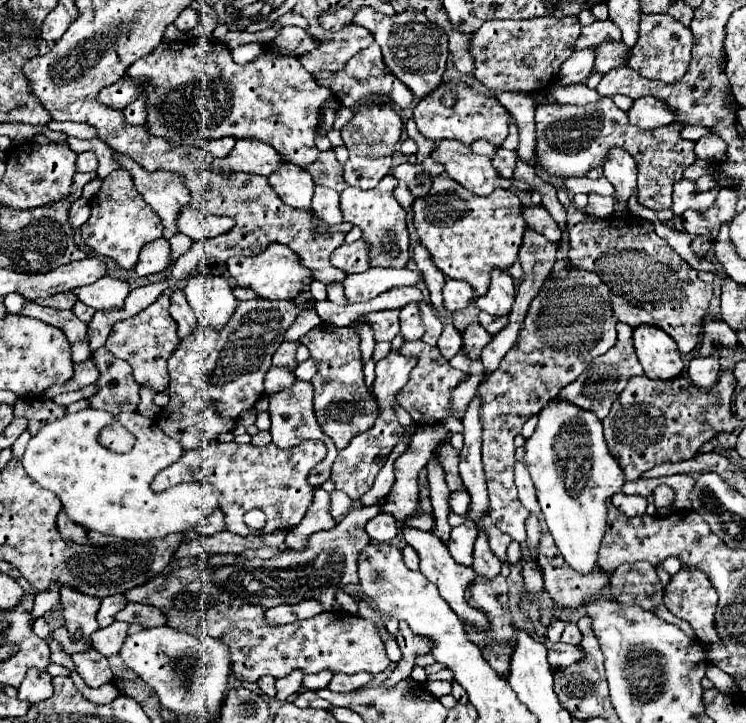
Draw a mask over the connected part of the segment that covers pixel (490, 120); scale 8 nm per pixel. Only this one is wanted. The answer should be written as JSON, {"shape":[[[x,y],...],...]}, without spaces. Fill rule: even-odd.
{"shape":[[[444,82],[440,84],[438,90],[434,90],[430,96],[420,100],[414,108],[414,120],[424,138],[430,140],[440,140],[440,138],[450,138],[450,140],[460,140],[464,144],[470,144],[478,138],[486,138],[494,146],[502,146],[508,134],[508,124],[512,116],[508,110],[494,98],[486,96],[482,92],[470,90],[466,84],[456,84],[456,82]],[[446,92],[456,94],[456,104],[452,108],[446,108],[442,104],[442,98]]]}

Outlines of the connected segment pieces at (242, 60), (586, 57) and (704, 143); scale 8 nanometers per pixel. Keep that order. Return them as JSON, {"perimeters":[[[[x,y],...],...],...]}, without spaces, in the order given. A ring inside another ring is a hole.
{"perimeters":[[[[254,42],[254,44],[242,44],[242,46],[238,46],[238,48],[234,48],[232,50],[232,58],[234,58],[234,62],[236,64],[240,64],[240,66],[246,66],[248,62],[252,62],[256,56],[260,56],[262,52],[264,52],[264,44],[258,44],[258,42]]],[[[578,50],[574,52],[560,68],[560,72],[554,76],[556,84],[570,86],[584,82],[594,68],[594,50]]],[[[706,134],[706,136],[702,136],[702,138],[696,142],[696,156],[702,158],[702,160],[724,162],[724,160],[726,160],[724,152],[726,152],[726,144],[724,144],[720,138],[712,136],[712,134]]]]}

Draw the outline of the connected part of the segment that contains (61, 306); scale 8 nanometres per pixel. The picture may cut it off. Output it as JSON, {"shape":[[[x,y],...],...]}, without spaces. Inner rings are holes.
{"shape":[[[60,292],[48,298],[36,298],[38,306],[50,306],[50,308],[58,308],[58,310],[68,310],[74,306],[76,296],[72,292]]]}

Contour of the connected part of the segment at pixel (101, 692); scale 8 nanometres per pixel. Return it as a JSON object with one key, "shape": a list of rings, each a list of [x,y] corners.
{"shape":[[[72,672],[72,674],[70,674],[70,678],[72,678],[72,682],[74,682],[76,690],[78,690],[86,700],[96,702],[96,704],[108,704],[108,702],[112,702],[112,700],[120,694],[120,692],[116,690],[116,686],[112,686],[112,684],[104,684],[104,686],[100,686],[100,688],[84,686],[84,680],[80,678],[80,674],[78,674],[78,672]]]}

